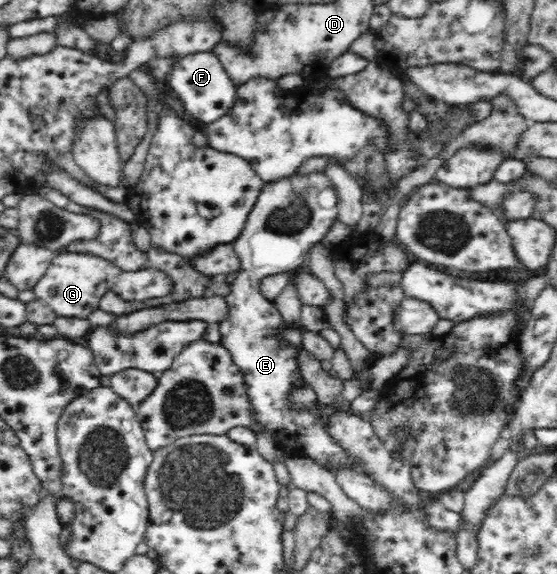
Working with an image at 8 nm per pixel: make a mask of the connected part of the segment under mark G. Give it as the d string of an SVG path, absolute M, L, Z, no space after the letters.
M62 251L53 257L47 273L39 278L32 290L35 299L45 302L58 317L88 319L99 309L100 299L105 294L121 294L127 302L138 302L142 306L146 299L166 296L169 287L169 279L163 272L151 269L124 272L100 256Z

